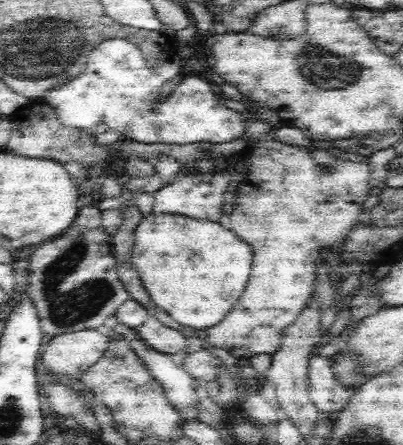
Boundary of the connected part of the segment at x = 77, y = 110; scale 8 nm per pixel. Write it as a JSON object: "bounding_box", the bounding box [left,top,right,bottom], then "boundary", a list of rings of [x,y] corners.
{"bounding_box":[29,39,247,145],"boundary":[[[125,39],[103,41],[91,51],[86,69],[74,81],[49,89],[45,95],[36,99],[29,99],[30,106],[51,109],[55,112],[57,122],[63,126],[75,129],[86,129],[92,135],[99,135],[106,131],[116,131],[125,134],[124,138],[138,143],[165,143],[166,145],[189,145],[201,142],[213,144],[226,143],[242,138],[247,122],[236,110],[227,108],[218,99],[214,85],[198,75],[184,76],[177,88],[166,97],[160,97],[163,84],[179,74],[180,59],[177,54],[171,57],[167,64],[149,67],[143,53]]]}

